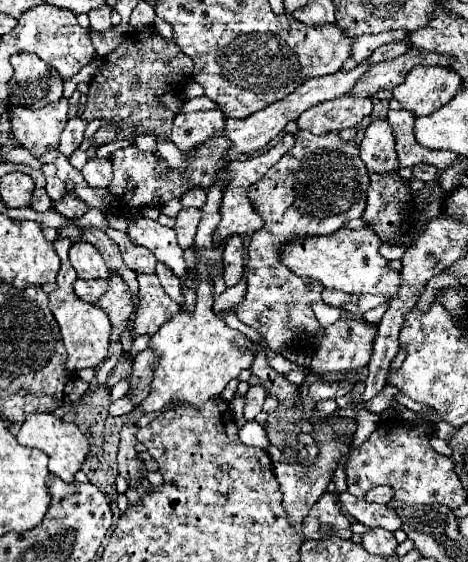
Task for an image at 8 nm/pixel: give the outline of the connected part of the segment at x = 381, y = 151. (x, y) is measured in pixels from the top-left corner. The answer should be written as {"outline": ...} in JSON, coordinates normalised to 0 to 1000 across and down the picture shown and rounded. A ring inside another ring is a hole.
{"outline":[[[795,215],[769,254],[769,283],[786,308],[838,311],[855,301],[850,276],[842,265],[842,240],[829,215]]]}

